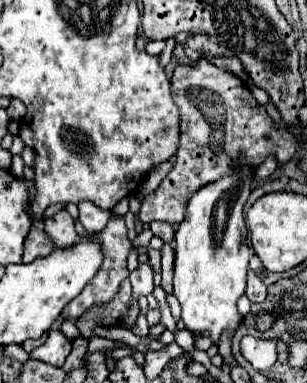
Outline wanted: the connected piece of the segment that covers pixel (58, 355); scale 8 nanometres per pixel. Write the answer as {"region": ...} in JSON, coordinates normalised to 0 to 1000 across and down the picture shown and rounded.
{"region":[[[163,862],[156,888],[104,914],[104,935],[130,935],[137,945],[156,945],[169,956],[202,956],[228,914],[235,914],[235,893],[195,862]]]}

